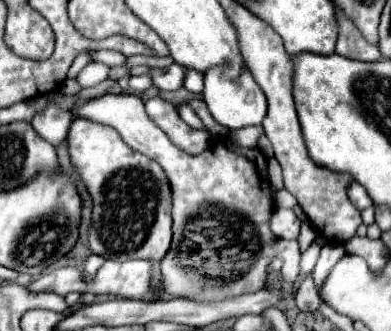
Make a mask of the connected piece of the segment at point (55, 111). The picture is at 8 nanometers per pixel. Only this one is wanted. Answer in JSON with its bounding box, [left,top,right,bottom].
[30,95,72,147]

